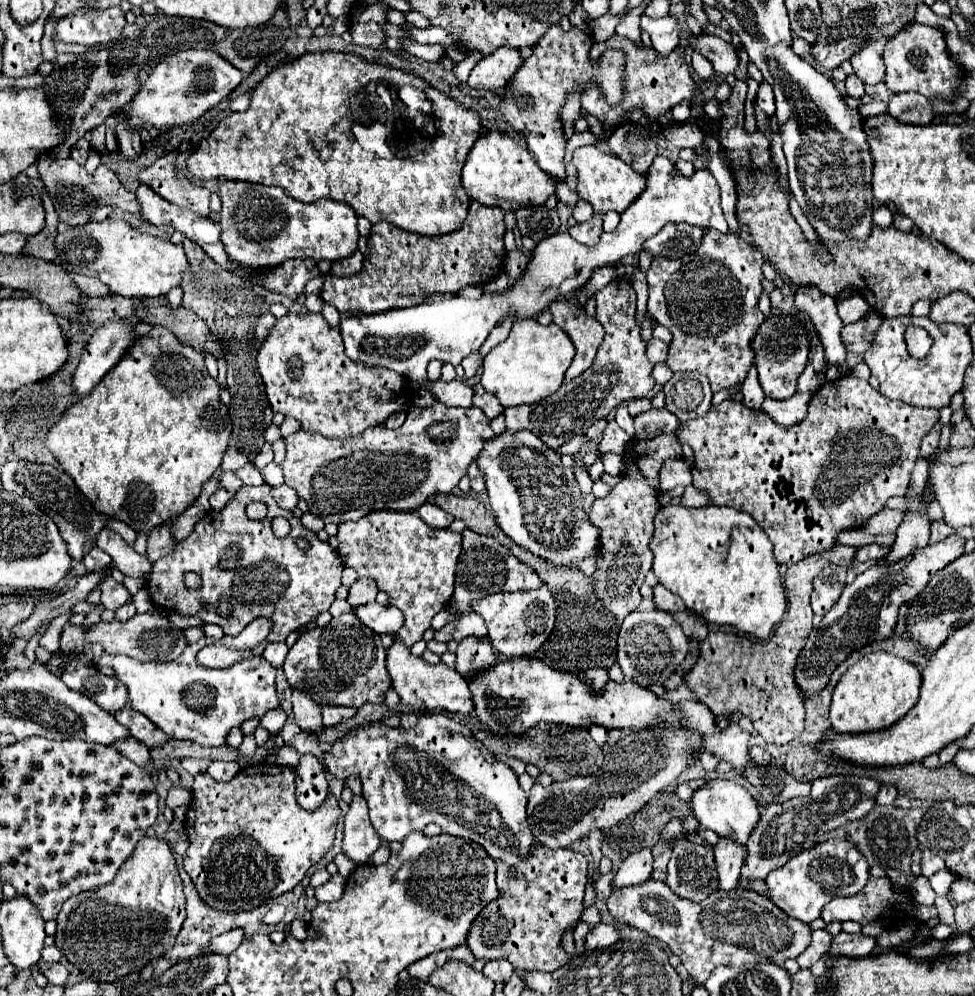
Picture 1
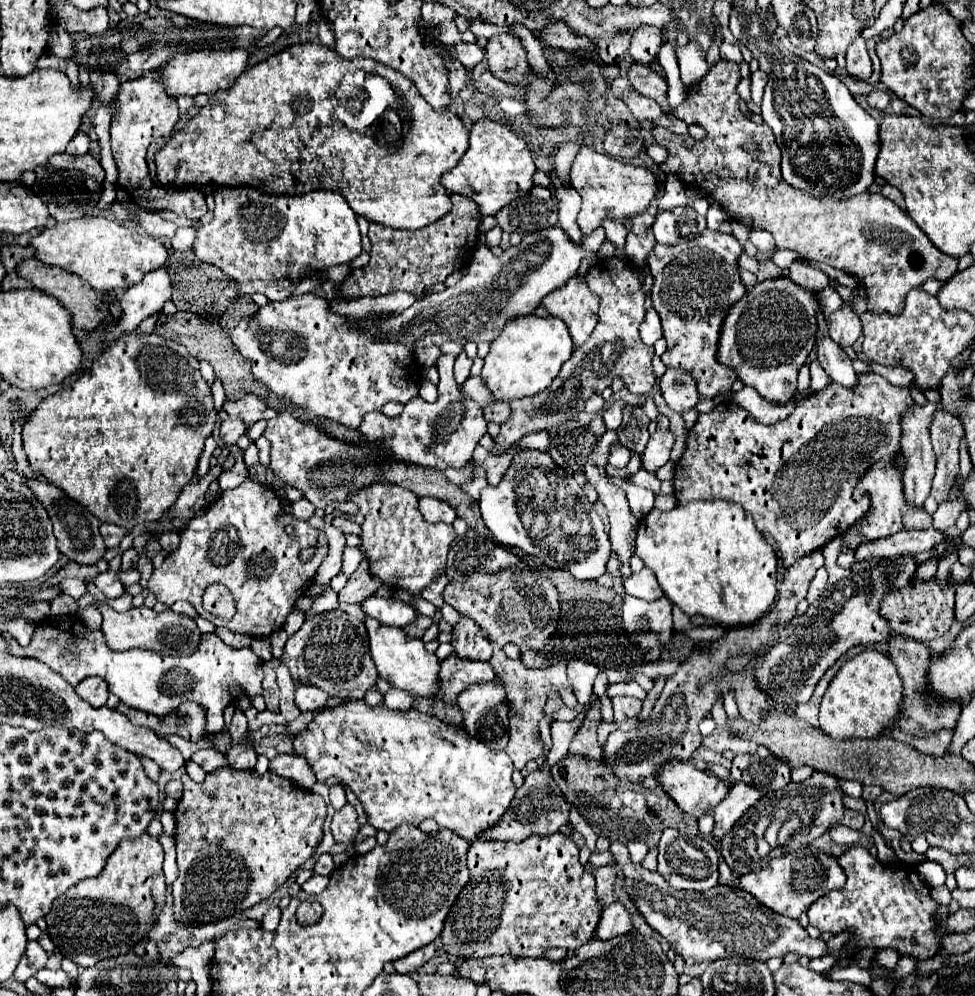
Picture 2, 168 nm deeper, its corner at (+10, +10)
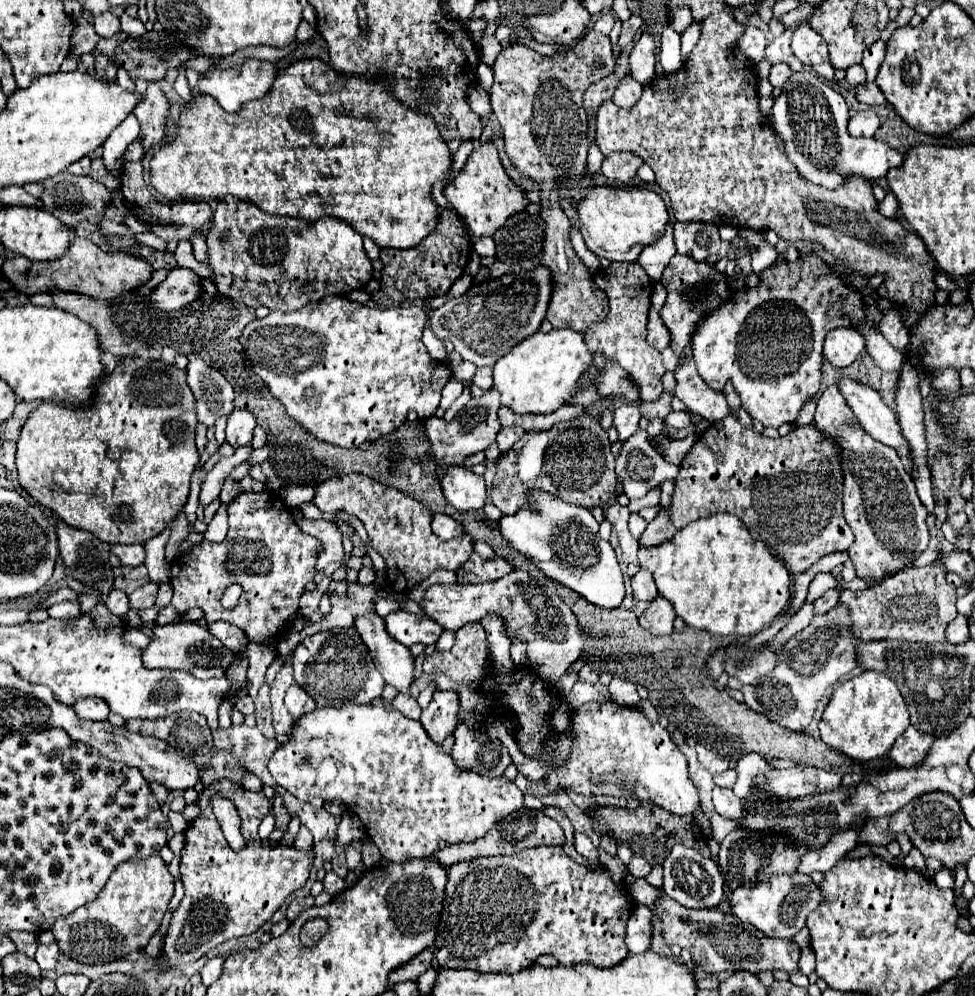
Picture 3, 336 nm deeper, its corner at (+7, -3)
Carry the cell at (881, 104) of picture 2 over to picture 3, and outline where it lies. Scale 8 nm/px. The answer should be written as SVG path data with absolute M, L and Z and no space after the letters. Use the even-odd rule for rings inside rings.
M872 109L854 113L854 115L850 117L850 123L848 123L850 135L866 135L866 137L874 137L874 133L876 133L878 127L880 127L880 117L878 117Z

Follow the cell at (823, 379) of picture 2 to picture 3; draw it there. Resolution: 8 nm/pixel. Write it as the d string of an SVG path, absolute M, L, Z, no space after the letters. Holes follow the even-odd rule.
M830 385L820 393L814 425L842 447L844 515L856 537L848 555L856 567L856 575L880 581L884 575L904 569L926 551L930 529L926 523L928 511L920 503L916 487L898 453L892 447L874 441L860 427L836 385Z

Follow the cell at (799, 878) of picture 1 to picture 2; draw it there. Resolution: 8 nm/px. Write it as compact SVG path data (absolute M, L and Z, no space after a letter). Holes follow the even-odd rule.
M803 850L793 852L769 862L759 872L751 872L739 876L739 888L753 894L759 904L771 908L775 914L797 920L817 898L827 894L833 888L841 888L845 884L845 872L837 864L837 858L823 854L821 850Z

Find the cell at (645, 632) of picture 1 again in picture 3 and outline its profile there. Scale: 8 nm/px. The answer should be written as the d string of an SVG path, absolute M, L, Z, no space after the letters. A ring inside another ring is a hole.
M658 597L648 605L648 609L638 617L638 621L652 635L670 635L674 629L674 617L676 615L670 601Z

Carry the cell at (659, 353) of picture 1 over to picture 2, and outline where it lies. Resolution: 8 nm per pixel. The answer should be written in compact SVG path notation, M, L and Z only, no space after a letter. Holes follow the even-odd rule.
M649 308L647 314L645 314L645 320L641 322L641 340L643 340L647 346L653 346L661 336L663 336L661 318L657 316L657 312L655 312L653 308Z

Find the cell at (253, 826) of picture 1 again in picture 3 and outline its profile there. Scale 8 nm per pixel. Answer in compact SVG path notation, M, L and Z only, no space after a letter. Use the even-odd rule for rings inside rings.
M220 779L204 787L198 797L198 807L200 815L188 823L180 857L180 873L186 895L174 911L162 951L162 957L170 959L172 965L196 961L222 941L258 931L292 891L304 887L316 857L314 849L300 851L296 847L262 845L262 839L258 837L258 825L270 813L270 799L262 791L252 793L228 779ZM212 793L224 795L238 809L242 819L242 835L246 839L246 847L238 853L228 847L222 829L212 815Z

